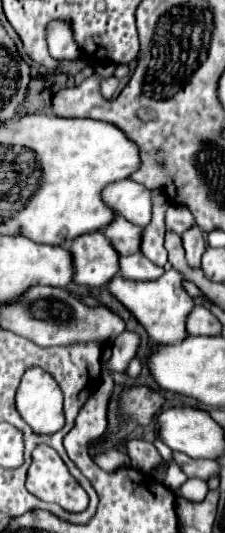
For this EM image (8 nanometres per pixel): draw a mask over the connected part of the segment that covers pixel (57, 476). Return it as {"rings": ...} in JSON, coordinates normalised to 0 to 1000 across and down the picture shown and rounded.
{"rings":[[[169,837],[142,848],[116,917],[196,942],[258,942],[302,961],[364,961],[391,949],[391,927],[222,837]]]}

